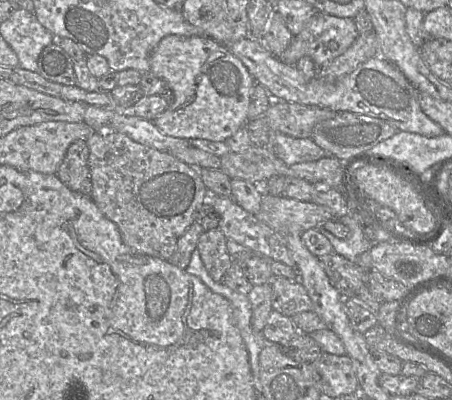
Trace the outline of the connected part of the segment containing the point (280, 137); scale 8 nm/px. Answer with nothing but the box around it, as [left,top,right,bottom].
[273,132,328,165]

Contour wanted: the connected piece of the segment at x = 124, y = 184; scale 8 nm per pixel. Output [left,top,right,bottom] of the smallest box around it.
[87,132,211,260]

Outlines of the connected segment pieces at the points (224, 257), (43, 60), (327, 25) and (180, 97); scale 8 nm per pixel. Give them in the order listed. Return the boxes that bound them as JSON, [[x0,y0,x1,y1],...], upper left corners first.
[[197,229,233,284],[37,42,77,86],[278,12,358,67],[150,36,256,142]]

